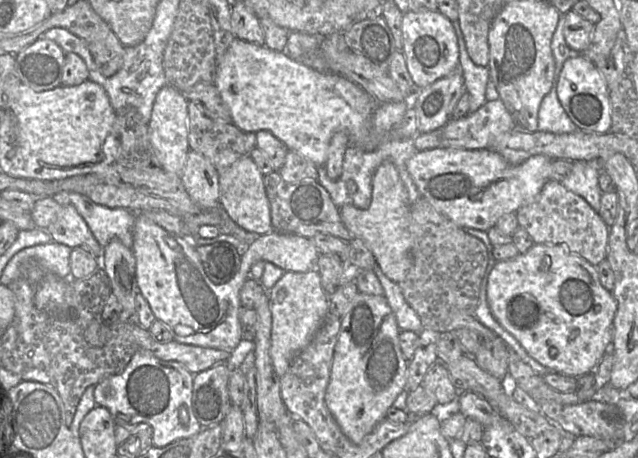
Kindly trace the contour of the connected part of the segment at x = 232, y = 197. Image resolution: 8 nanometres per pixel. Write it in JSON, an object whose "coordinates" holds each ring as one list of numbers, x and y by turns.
{"coordinates":[[246,154,220,174,219,209,240,228,264,235,275,232,271,223,270,204,264,186,264,175,250,155]]}

